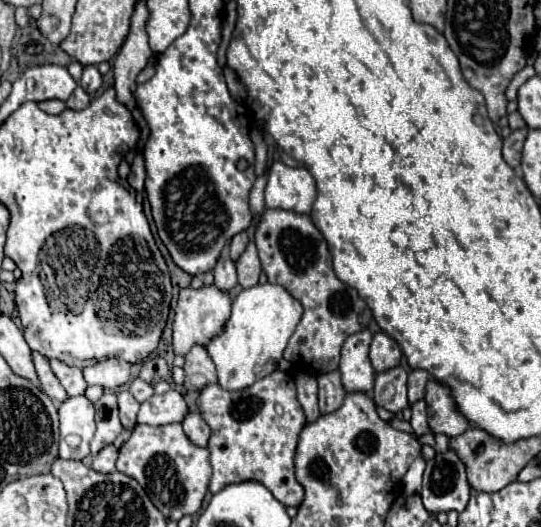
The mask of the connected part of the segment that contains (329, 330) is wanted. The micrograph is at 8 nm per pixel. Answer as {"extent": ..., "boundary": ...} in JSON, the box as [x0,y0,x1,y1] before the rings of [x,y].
{"extent":[255,208,367,376],"boundary":[[[267,208],[255,230],[255,246],[259,250],[259,260],[267,280],[283,286],[303,306],[303,318],[289,338],[283,358],[301,366],[311,376],[337,370],[341,346],[347,336],[363,330],[359,318],[367,306],[355,288],[343,284],[335,276],[323,234],[305,214]]]}

